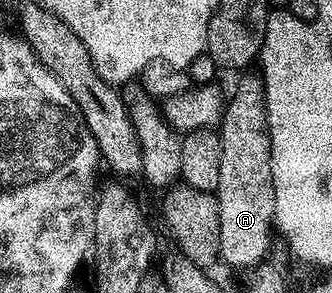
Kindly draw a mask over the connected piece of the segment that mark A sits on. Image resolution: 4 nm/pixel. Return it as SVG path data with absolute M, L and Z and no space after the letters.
M258 75L255 76L247 76L243 81L240 82L239 85L235 88L235 93L230 93L229 99L226 101L224 110L223 110L223 118L221 123L217 128L219 137L221 138L221 142L223 143L223 153L221 154L221 182L219 183L218 197L219 197L219 213L221 214L221 250L219 251L219 255L221 257L222 263L225 265L228 264L231 268L250 268L250 270L255 270L258 268L262 262L268 259L269 254L267 251L271 248L271 228L273 232L273 225L275 224L275 187L273 186L273 170L271 169L271 129L267 127L267 99L263 97L263 82L262 79Z

